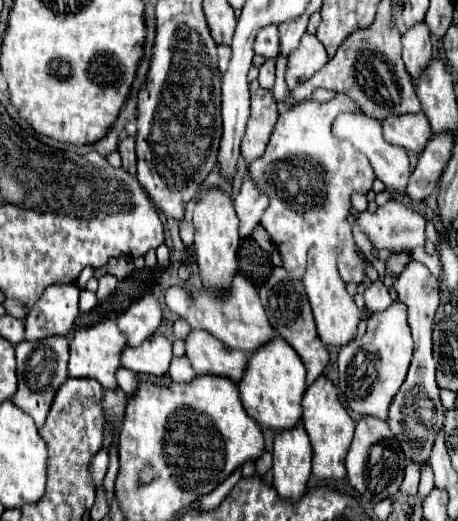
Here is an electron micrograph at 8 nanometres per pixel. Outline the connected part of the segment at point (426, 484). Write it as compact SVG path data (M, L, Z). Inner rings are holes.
M425 462L421 466L421 484L419 484L419 496L425 498L433 488L433 470L431 470L431 464Z

